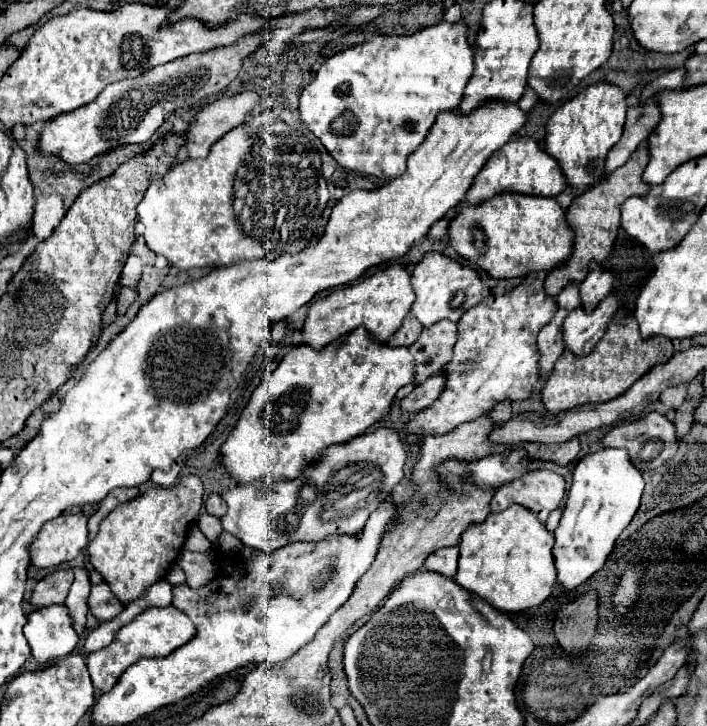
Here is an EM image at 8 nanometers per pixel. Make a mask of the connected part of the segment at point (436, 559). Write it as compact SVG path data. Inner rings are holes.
M444 547L444 549L438 549L434 551L432 555L428 555L424 567L428 571L436 571L436 573L442 573L446 577L454 577L456 575L456 565L458 565L458 547Z

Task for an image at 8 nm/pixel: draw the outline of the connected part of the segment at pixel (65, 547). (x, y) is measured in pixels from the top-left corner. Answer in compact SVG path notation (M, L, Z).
M62 513L48 521L30 547L30 561L36 567L54 567L72 561L88 545L88 515Z

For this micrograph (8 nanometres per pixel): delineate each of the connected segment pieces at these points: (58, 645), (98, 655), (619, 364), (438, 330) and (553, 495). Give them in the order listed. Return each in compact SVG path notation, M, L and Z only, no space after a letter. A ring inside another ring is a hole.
M48 605L32 611L24 625L24 637L28 639L32 657L38 663L66 657L74 651L80 639L66 605Z
M172 605L164 607L164 609L152 607L152 609L142 611L128 625L124 625L120 631L116 631L116 639L108 647L104 647L104 649L100 649L96 653L86 655L86 665L88 665L94 689L98 689L102 693L108 693L116 685L120 675L132 663L136 663L142 657L162 657L162 655L168 655L174 649L178 649L180 645L188 643L194 633L196 633L196 627L188 619L188 615L184 615L182 611L178 611Z
M628 315L622 325L614 325L614 323L608 325L606 335L596 343L592 353L588 353L588 355L572 355L572 351L564 349L564 353L560 355L560 359L554 365L552 375L548 377L548 381L546 381L544 389L542 389L542 401L544 401L544 405L546 405L546 409L550 413L560 413L560 411L584 405L584 403L604 403L604 401L610 401L610 399L622 395L636 379L640 379L656 363L666 363L672 357L672 353L674 353L674 347L672 347L672 341L668 337L654 335L654 337L644 339L640 335L636 317Z
M440 321L422 331L418 341L410 347L416 363L416 383L438 373L450 359L456 343L456 323Z
M538 469L508 483L506 487L500 487L494 493L490 505L492 511L496 513L504 511L512 503L520 503L524 507L530 507L530 511L534 511L538 519L546 523L548 515L564 505L564 499L566 499L564 477L546 469Z

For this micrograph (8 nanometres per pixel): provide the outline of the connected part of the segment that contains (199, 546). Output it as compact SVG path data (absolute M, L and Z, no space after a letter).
M198 521L192 523L192 527L188 529L188 539L184 543L184 549L188 551L196 551L196 553L204 553L212 547L212 543L206 539L206 535L202 533L202 529L198 527Z

